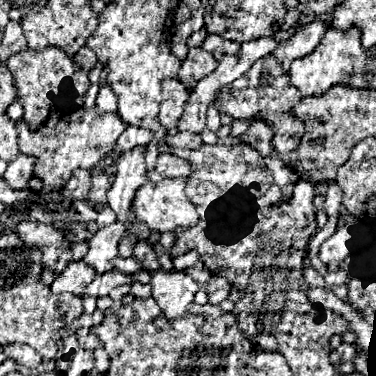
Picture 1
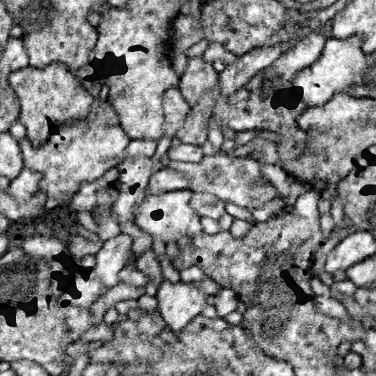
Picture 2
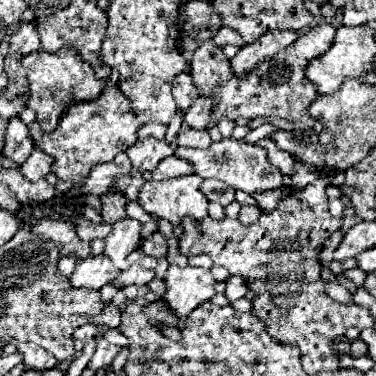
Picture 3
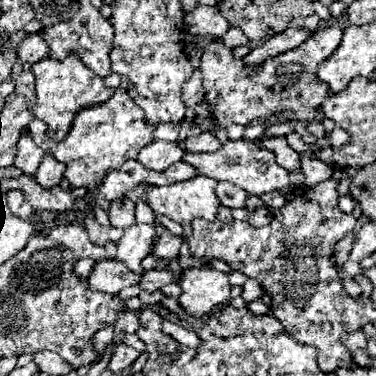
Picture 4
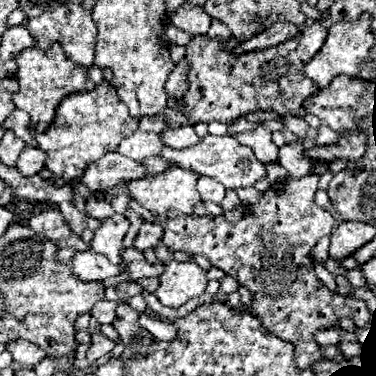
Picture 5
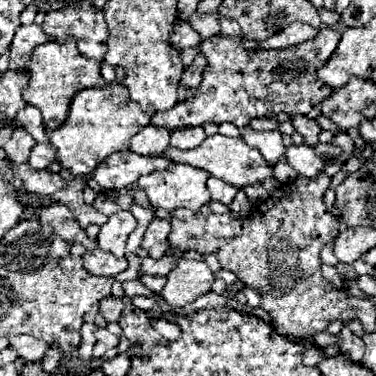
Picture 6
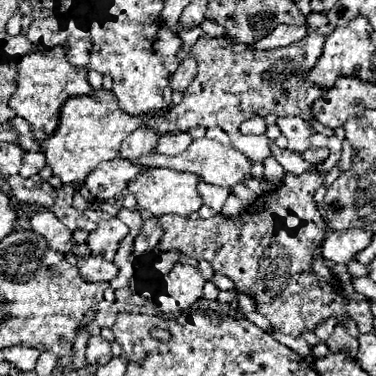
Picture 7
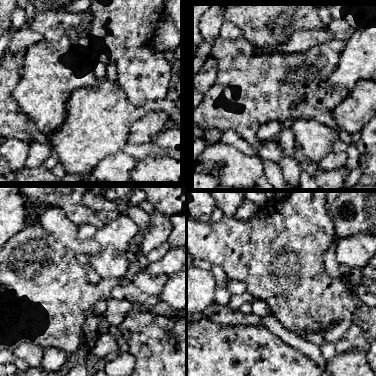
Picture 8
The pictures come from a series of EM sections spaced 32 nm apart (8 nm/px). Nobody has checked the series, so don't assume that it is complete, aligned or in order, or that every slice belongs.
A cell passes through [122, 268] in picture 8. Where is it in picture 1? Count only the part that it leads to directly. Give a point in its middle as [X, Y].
[77, 276]

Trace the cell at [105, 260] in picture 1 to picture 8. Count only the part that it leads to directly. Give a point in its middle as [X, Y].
[119, 233]

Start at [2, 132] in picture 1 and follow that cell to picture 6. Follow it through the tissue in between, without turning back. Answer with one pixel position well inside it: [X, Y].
[21, 144]

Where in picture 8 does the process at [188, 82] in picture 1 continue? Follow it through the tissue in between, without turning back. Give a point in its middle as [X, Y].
[250, 90]

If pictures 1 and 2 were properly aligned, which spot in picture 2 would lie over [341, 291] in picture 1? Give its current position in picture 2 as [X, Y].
[347, 300]

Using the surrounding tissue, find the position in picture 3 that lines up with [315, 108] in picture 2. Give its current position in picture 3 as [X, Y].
[325, 95]

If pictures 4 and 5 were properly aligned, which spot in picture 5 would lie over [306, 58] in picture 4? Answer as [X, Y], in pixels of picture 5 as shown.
[289, 55]

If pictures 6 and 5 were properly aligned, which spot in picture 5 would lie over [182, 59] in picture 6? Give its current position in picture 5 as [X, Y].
[170, 60]

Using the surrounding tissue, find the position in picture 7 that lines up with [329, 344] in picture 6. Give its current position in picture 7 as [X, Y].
[323, 346]

